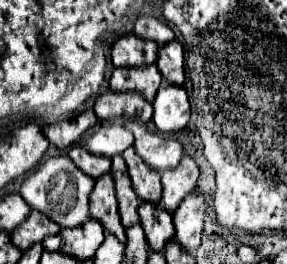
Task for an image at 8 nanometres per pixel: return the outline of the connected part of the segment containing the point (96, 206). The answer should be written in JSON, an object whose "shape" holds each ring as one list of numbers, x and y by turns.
{"shape":[[105,173,103,177,95,179,95,187,89,197,89,213,93,219,97,219,109,233,113,233,121,243,127,241,125,229,119,221,117,211,117,199,115,199,115,185,111,173]]}

